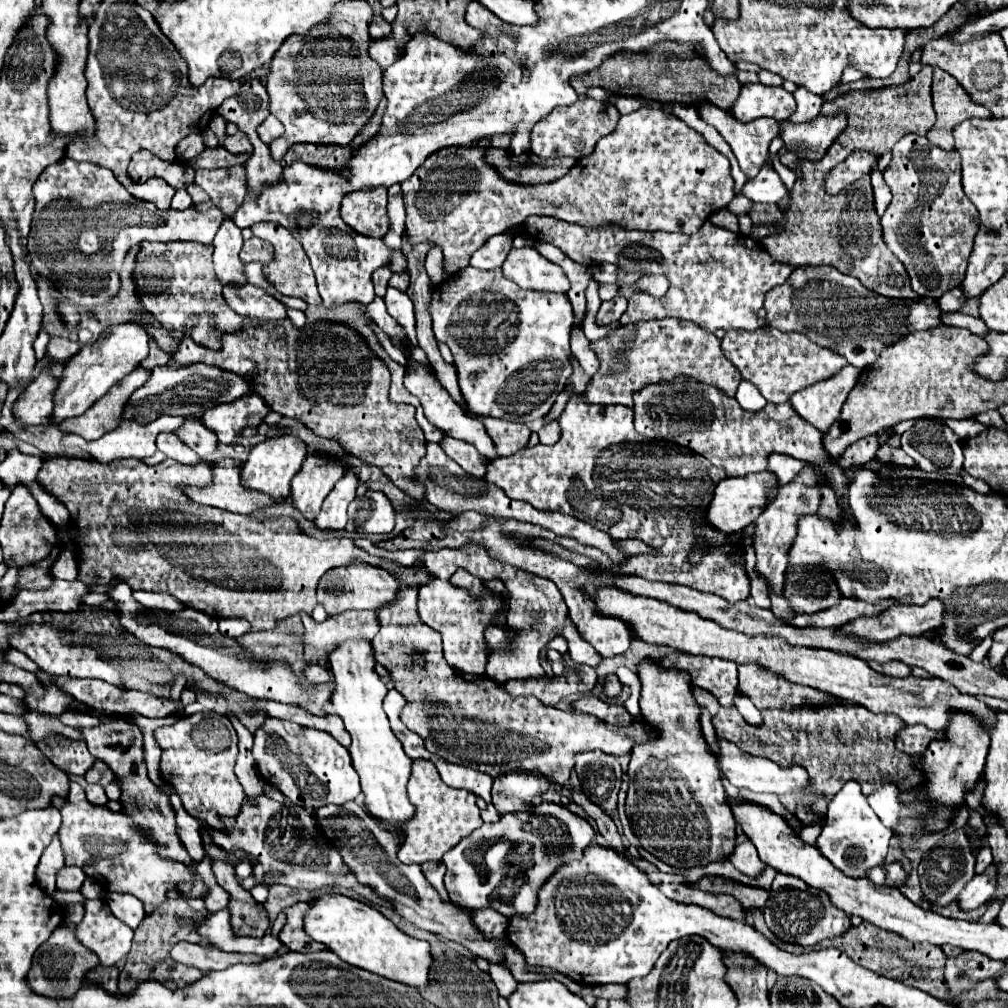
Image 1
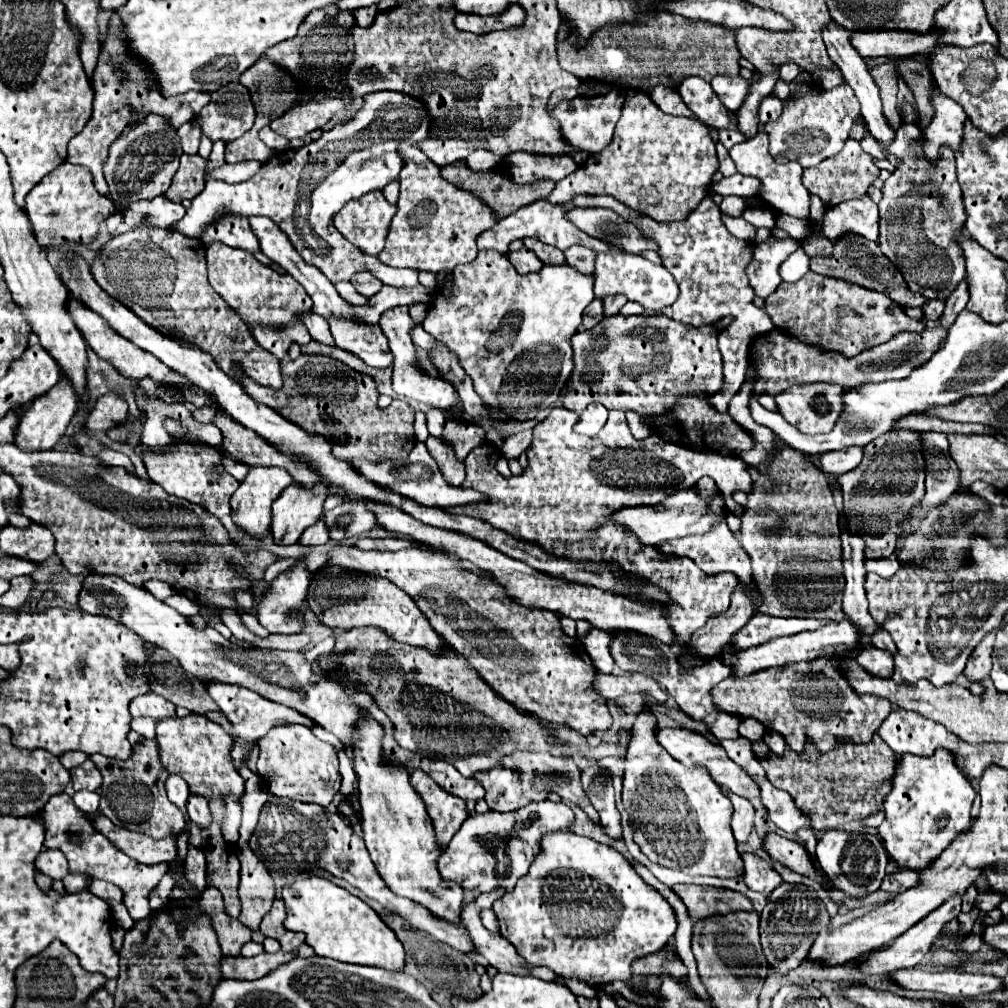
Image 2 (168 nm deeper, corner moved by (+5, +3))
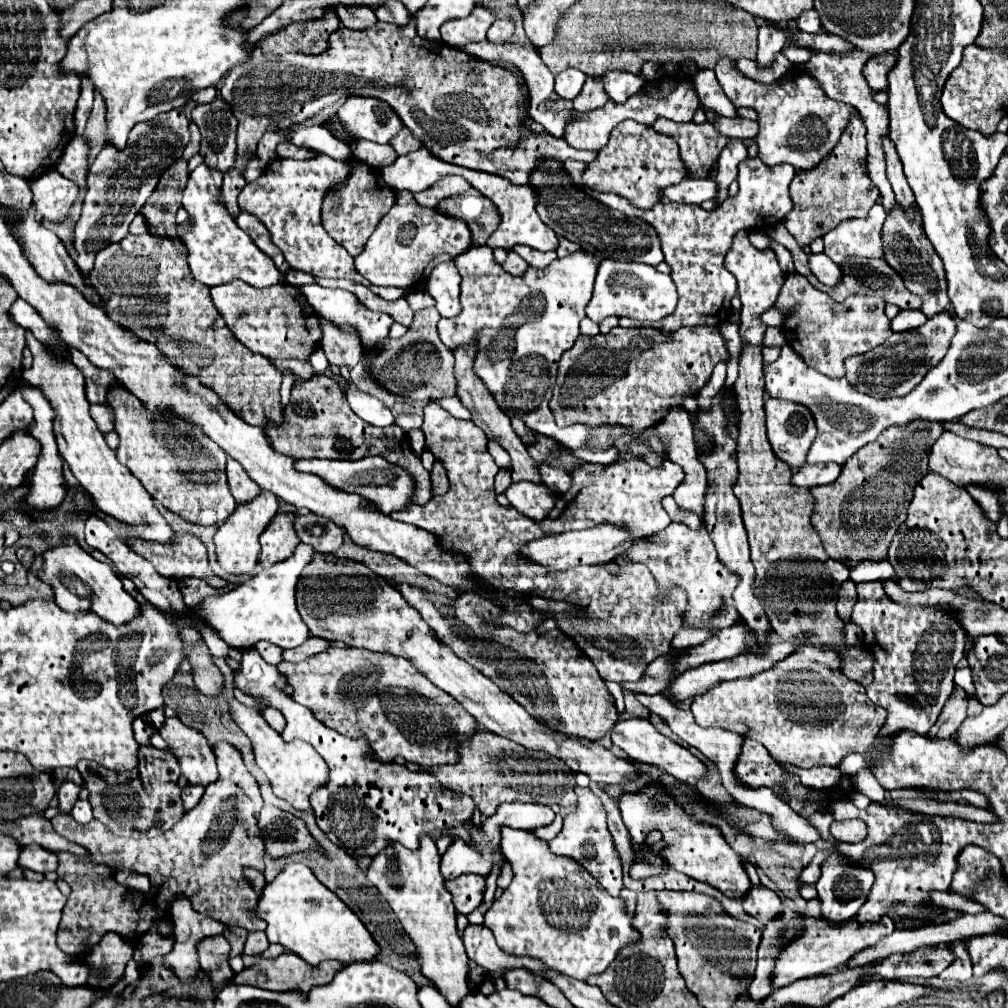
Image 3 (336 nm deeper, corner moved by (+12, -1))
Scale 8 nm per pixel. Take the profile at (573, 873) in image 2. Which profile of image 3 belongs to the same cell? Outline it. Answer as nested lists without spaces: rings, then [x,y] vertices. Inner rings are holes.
[[[505,828],[501,832],[501,846],[513,868],[513,882],[485,912],[483,922],[495,934],[501,950],[513,956],[541,960],[547,970],[555,970],[563,976],[587,980],[593,974],[605,972],[621,948],[641,940],[641,934],[631,924],[631,914],[625,908],[625,900],[621,896],[611,898],[607,890],[599,886],[599,882],[577,860],[553,854],[547,840],[541,840],[533,832],[525,830]]]

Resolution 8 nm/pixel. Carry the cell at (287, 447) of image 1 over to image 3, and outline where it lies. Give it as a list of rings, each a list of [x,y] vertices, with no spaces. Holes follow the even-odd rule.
[[[261,490],[261,494],[245,504],[237,504],[235,512],[219,526],[217,534],[215,534],[215,544],[217,544],[217,558],[221,562],[221,568],[227,574],[253,574],[255,572],[255,564],[259,560],[259,536],[265,530],[265,526],[269,524],[269,518],[273,518],[273,514],[277,514],[279,510],[279,498],[275,494],[269,494],[265,490]]]

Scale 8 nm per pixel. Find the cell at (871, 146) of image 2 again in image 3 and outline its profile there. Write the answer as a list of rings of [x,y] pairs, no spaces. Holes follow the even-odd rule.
[[[721,58],[715,66],[715,74],[733,104],[751,106],[759,112],[759,134],[755,136],[755,142],[759,158],[767,166],[787,162],[797,170],[815,168],[825,156],[833,152],[841,134],[849,126],[849,120],[859,114],[857,108],[827,98],[821,86],[817,86],[817,80],[801,74],[799,70],[787,72],[775,84],[761,84],[739,74],[733,60]]]

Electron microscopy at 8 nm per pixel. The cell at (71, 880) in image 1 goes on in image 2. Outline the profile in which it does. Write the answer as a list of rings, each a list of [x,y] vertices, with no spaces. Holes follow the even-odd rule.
[[[42,850],[36,856],[36,868],[50,878],[64,878],[68,874],[68,862],[60,850]]]

